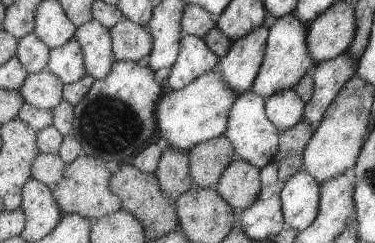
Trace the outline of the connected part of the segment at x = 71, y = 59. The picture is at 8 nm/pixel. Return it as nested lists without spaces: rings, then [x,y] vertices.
[[[74,38],[63,47],[51,49],[47,70],[59,76],[64,85],[83,79],[88,69],[85,68],[84,50],[80,41]]]

